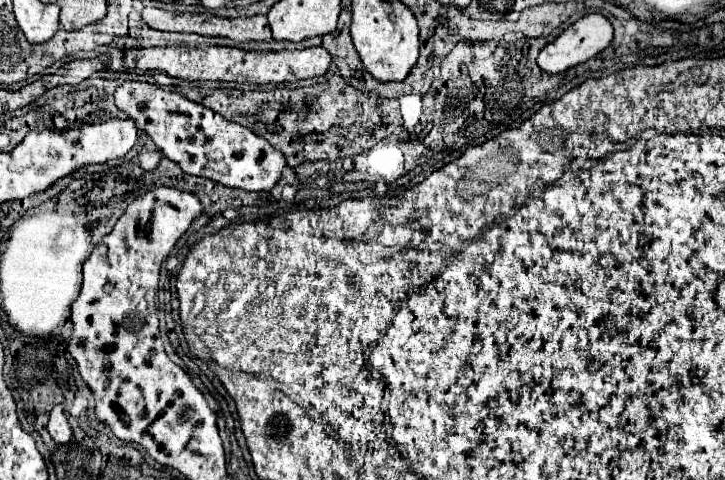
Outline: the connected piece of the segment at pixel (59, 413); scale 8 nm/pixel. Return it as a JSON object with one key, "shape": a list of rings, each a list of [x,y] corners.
{"shape":[[[55,405],[51,411],[51,419],[47,423],[47,431],[49,435],[57,441],[57,443],[69,443],[73,439],[73,429],[69,425],[69,417],[63,409],[63,405]]]}

